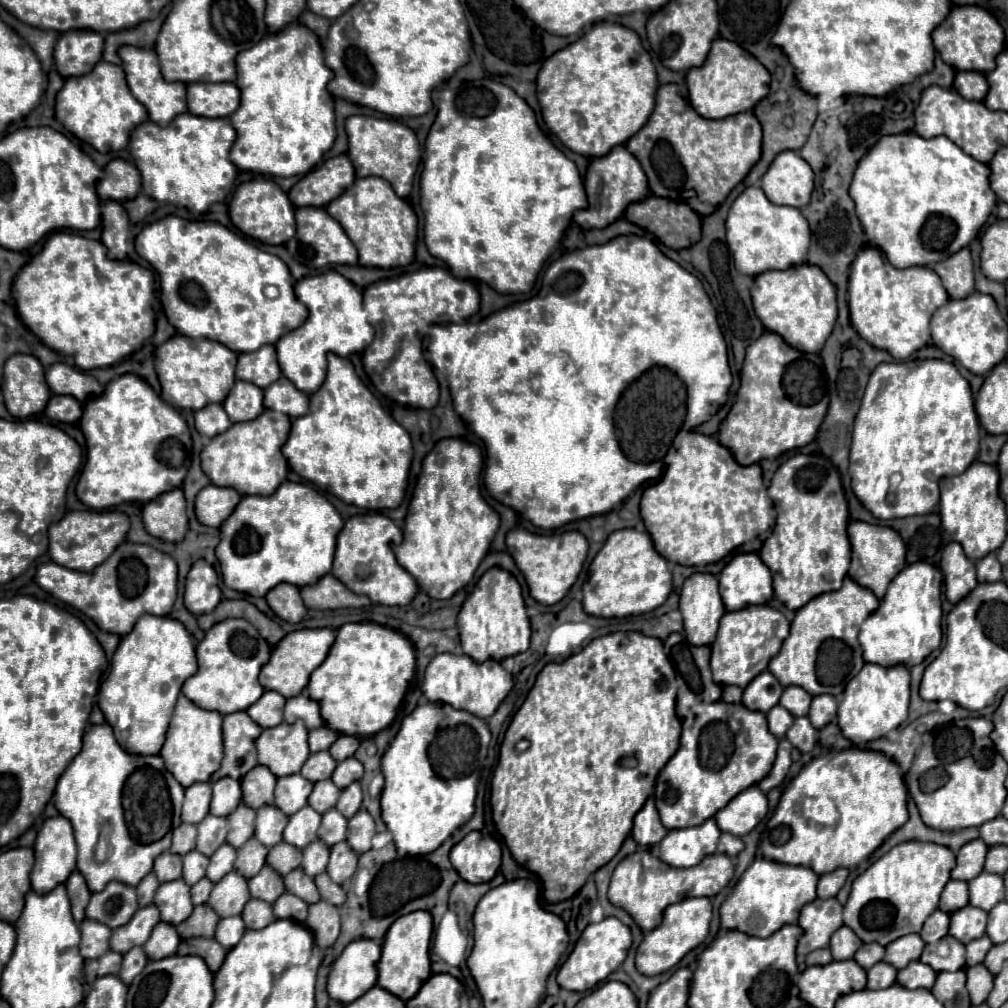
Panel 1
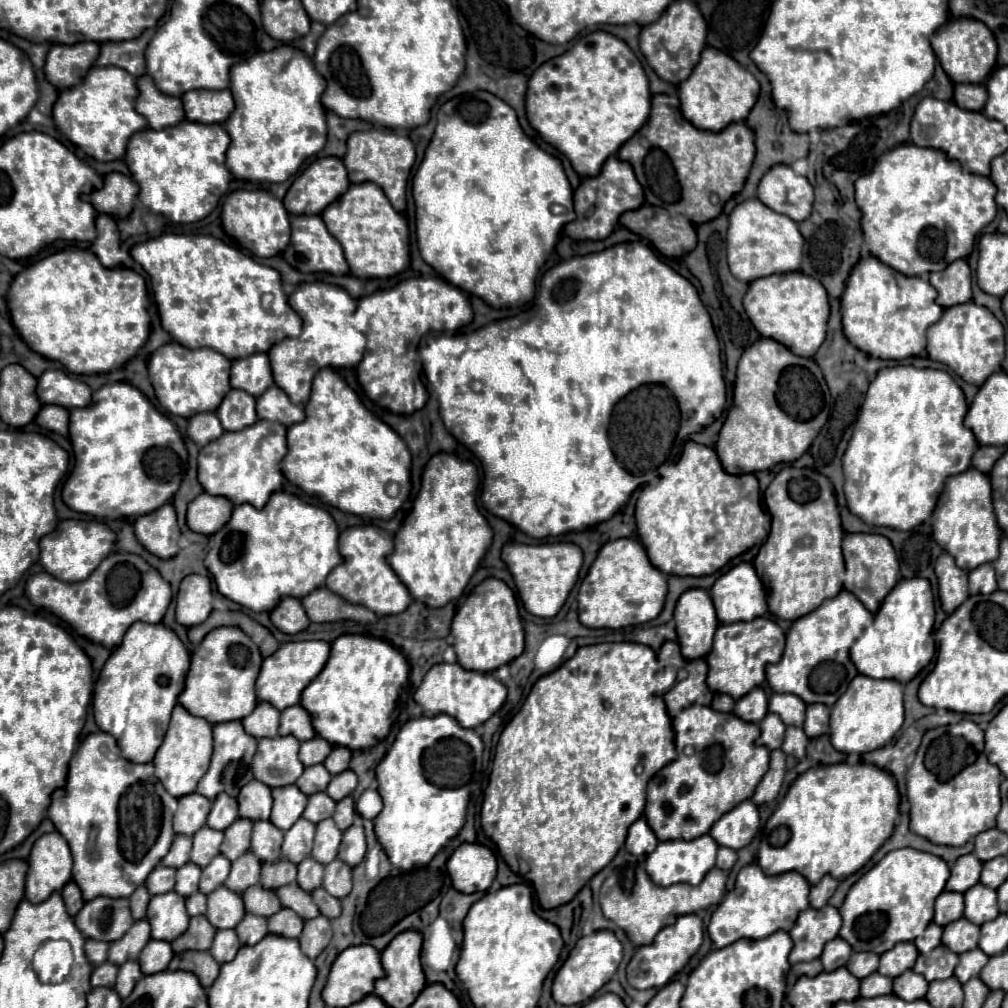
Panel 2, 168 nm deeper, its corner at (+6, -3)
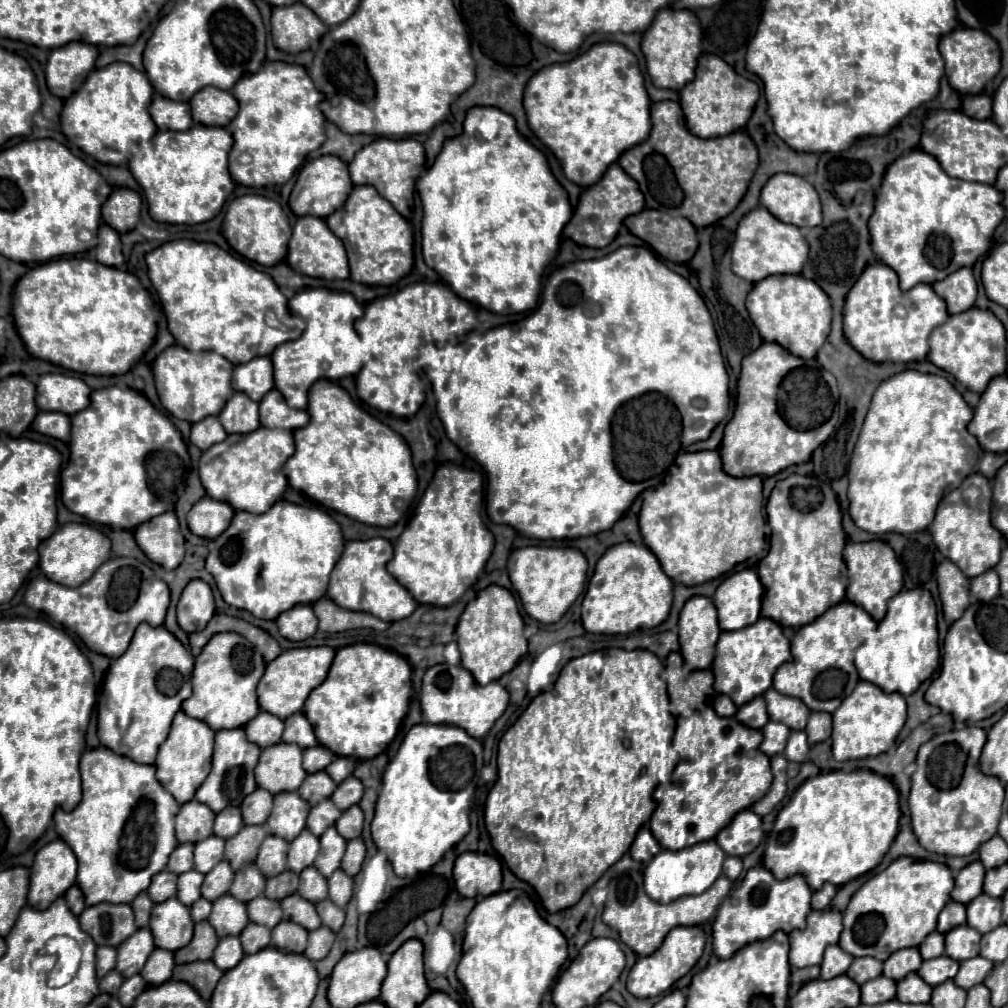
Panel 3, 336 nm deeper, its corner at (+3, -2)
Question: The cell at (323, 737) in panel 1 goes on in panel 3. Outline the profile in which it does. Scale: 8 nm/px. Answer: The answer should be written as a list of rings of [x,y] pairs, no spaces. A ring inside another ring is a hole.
[[[324,746],[304,750],[304,770],[308,774],[324,770],[332,760],[334,760],[334,754],[328,752],[328,748],[324,748]]]

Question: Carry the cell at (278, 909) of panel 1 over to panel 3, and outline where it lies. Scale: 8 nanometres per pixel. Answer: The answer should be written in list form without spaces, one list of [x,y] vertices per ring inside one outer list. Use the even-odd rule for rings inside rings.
[[[282,920],[274,930],[272,930],[272,946],[280,952],[296,952],[302,954],[306,950],[306,940],[308,932],[294,924],[292,920]]]

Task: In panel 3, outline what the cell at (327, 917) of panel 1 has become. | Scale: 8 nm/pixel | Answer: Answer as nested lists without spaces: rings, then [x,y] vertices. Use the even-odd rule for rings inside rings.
[[[320,926],[316,932],[308,934],[308,948],[306,948],[304,956],[308,960],[312,960],[312,962],[318,962],[318,960],[326,958],[332,944],[334,944],[334,940],[336,940],[334,932],[330,928],[326,928],[326,926]]]

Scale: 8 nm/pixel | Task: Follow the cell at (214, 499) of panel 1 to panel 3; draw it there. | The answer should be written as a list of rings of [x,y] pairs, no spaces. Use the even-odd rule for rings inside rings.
[[[204,496],[200,502],[192,506],[186,520],[192,534],[214,540],[216,536],[220,536],[220,532],[224,532],[224,528],[228,528],[228,524],[232,522],[232,516],[234,516],[234,510],[230,504]]]

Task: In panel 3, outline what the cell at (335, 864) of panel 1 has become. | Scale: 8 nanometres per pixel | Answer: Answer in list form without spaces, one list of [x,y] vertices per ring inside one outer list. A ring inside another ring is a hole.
[[[336,870],[330,878],[328,878],[328,898],[338,906],[338,908],[346,908],[346,904],[352,898],[352,878],[344,872],[344,870]]]

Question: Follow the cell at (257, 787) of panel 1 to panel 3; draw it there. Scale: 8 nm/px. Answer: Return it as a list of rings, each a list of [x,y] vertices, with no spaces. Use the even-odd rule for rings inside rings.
[[[256,788],[256,792],[246,796],[240,806],[244,824],[264,824],[268,820],[268,812],[272,810],[272,800],[274,796],[264,788]]]

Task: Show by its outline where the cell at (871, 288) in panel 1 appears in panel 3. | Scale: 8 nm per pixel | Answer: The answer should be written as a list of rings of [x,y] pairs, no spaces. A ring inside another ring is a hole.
[[[876,262],[862,272],[846,296],[844,336],[870,362],[922,362],[928,356],[930,332],[944,320],[948,320],[946,304],[930,284],[902,292],[896,272]]]

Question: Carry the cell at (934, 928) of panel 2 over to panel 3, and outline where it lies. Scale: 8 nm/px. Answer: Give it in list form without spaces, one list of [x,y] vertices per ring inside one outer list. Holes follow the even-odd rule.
[[[940,932],[928,934],[926,940],[918,946],[918,950],[920,950],[920,954],[922,954],[924,960],[942,956],[944,954],[944,934],[940,934]]]

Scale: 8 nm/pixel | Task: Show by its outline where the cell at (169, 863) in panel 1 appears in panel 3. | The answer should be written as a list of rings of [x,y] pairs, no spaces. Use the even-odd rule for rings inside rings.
[[[166,870],[160,872],[160,874],[156,874],[152,878],[150,888],[146,890],[150,894],[152,902],[158,904],[158,902],[164,902],[164,900],[176,896],[176,880],[178,880],[178,876],[172,874],[172,872],[166,872]]]

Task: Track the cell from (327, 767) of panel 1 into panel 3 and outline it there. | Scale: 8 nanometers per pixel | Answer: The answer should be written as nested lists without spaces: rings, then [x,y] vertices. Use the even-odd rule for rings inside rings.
[[[316,772],[306,776],[304,784],[298,788],[298,794],[310,804],[316,806],[324,798],[330,798],[332,792],[336,790],[336,782],[326,774],[326,772]]]

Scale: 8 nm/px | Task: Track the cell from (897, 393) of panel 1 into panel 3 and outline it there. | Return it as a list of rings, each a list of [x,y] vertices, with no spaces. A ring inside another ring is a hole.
[[[904,370],[884,380],[872,396],[872,404],[848,468],[848,500],[854,524],[870,534],[914,534],[926,530],[934,520],[942,496],[962,484],[982,454],[978,440],[966,428],[970,420],[972,408],[942,376]]]

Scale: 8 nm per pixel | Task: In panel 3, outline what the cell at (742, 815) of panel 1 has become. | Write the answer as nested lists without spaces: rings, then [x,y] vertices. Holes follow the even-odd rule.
[[[742,810],[734,816],[730,826],[726,826],[718,836],[716,842],[728,856],[746,856],[750,854],[762,840],[762,820],[752,810]]]

